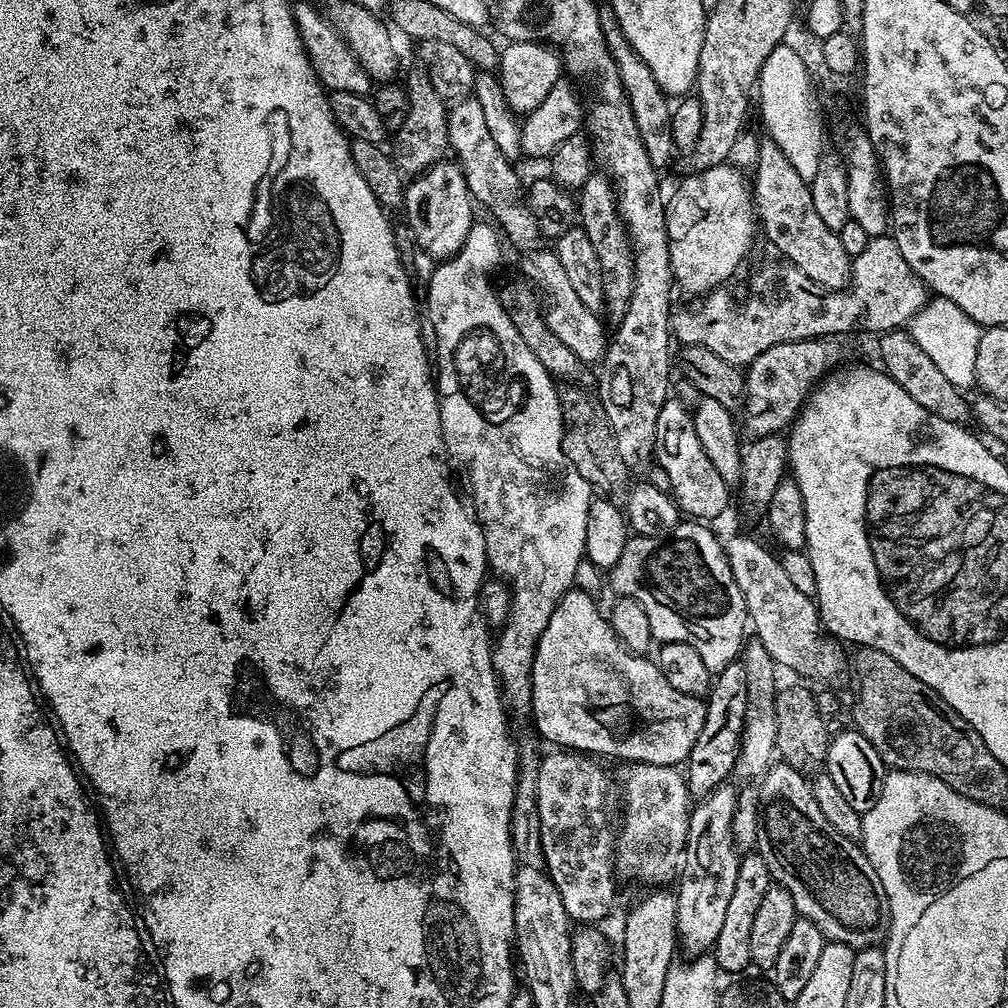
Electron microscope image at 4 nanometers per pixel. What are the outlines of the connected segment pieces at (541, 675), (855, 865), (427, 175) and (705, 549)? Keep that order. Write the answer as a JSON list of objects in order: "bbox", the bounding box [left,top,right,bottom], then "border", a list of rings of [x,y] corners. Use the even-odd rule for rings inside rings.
[{"bbox":[530,590,706,766],"border":[[[570,590],[554,606],[554,614],[550,614],[550,622],[546,622],[546,630],[542,630],[542,638],[538,638],[538,646],[534,654],[534,666],[532,667],[532,711],[530,720],[536,723],[535,735],[541,741],[549,740],[552,746],[560,750],[571,750],[581,754],[587,754],[592,758],[600,756],[613,756],[619,762],[631,762],[634,764],[653,764],[654,766],[680,766],[685,763],[694,746],[694,738],[698,738],[698,733],[702,731],[702,722],[706,718],[706,704],[701,697],[687,696],[678,690],[668,687],[665,680],[657,679],[656,700],[652,700],[652,676],[654,680],[654,664],[651,659],[643,655],[631,652],[620,643],[620,639],[612,633],[612,621],[607,615],[600,613],[600,608],[596,605],[597,597],[590,592]],[[636,696],[640,699],[640,708],[636,712]]]},{"bbox":[755,762,886,950],"border":[[[783,762],[769,767],[766,786],[760,789],[760,825],[755,851],[766,862],[773,881],[790,890],[797,913],[812,922],[825,941],[859,950],[871,948],[881,939],[886,924],[886,901],[874,866],[870,866],[867,854],[857,841],[847,840],[826,822],[822,810],[818,810],[818,802],[814,802],[809,781]]]},{"bbox":[402,162,474,262],"border":[[[441,162],[419,173],[413,180],[416,181],[405,187],[402,212],[408,215],[417,246],[432,262],[448,260],[459,250],[462,242],[466,242],[466,234],[470,234],[474,223],[474,201],[466,186],[464,171],[455,162]]]},{"bbox":[610,522,748,674],"border":[[[680,522],[667,538],[633,535],[622,550],[622,558],[618,558],[610,570],[610,588],[612,584],[617,597],[634,598],[634,602],[639,602],[642,610],[646,610],[653,641],[686,642],[686,646],[694,646],[702,662],[706,662],[708,671],[715,674],[737,663],[741,655],[746,643],[744,628],[746,632],[748,607],[742,590],[738,590],[738,582],[734,582],[734,574],[730,572],[721,537],[716,537],[708,528],[711,527],[704,522]]]}]

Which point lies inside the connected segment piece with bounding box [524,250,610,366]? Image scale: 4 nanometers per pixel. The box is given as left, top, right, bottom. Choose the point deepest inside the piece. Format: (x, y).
(578, 328)

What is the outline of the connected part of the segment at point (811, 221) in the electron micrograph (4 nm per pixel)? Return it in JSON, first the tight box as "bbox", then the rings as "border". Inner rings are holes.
{"bbox":[753,136,852,291],"border":[[[767,136],[757,141],[756,184],[753,195],[760,228],[769,242],[789,263],[800,270],[817,287],[825,291],[843,291],[852,279],[852,257],[842,247],[839,233],[823,224],[822,218],[815,212],[814,200],[810,195],[811,185],[804,180],[798,170],[791,166],[782,150],[773,139]]]}

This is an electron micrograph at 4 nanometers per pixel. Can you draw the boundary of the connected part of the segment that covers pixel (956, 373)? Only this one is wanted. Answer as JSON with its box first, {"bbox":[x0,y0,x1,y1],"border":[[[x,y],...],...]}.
{"bbox":[910,296,982,390],"border":[[[936,296],[929,299],[922,310],[918,310],[918,314],[912,319],[910,331],[914,342],[922,346],[922,351],[934,361],[934,366],[938,366],[938,371],[955,388],[968,390],[971,384],[977,383],[976,363],[982,326],[974,322],[974,318],[966,314],[966,310],[954,306],[954,302],[950,302],[944,296]]]}

